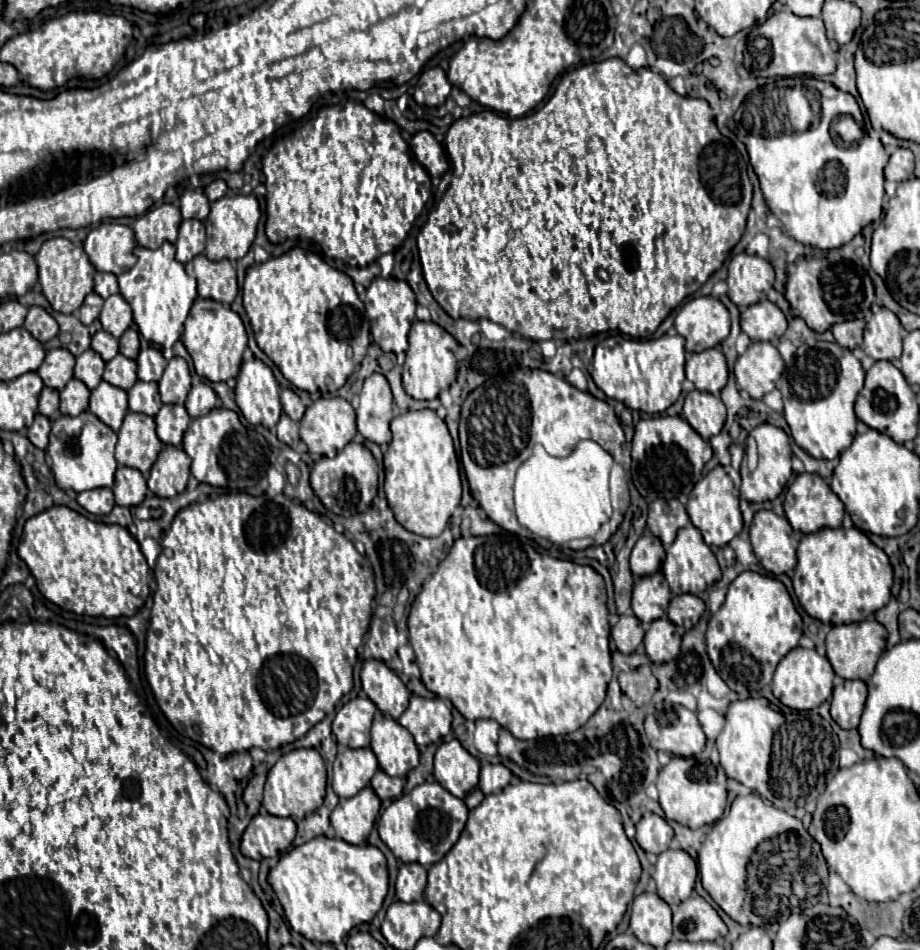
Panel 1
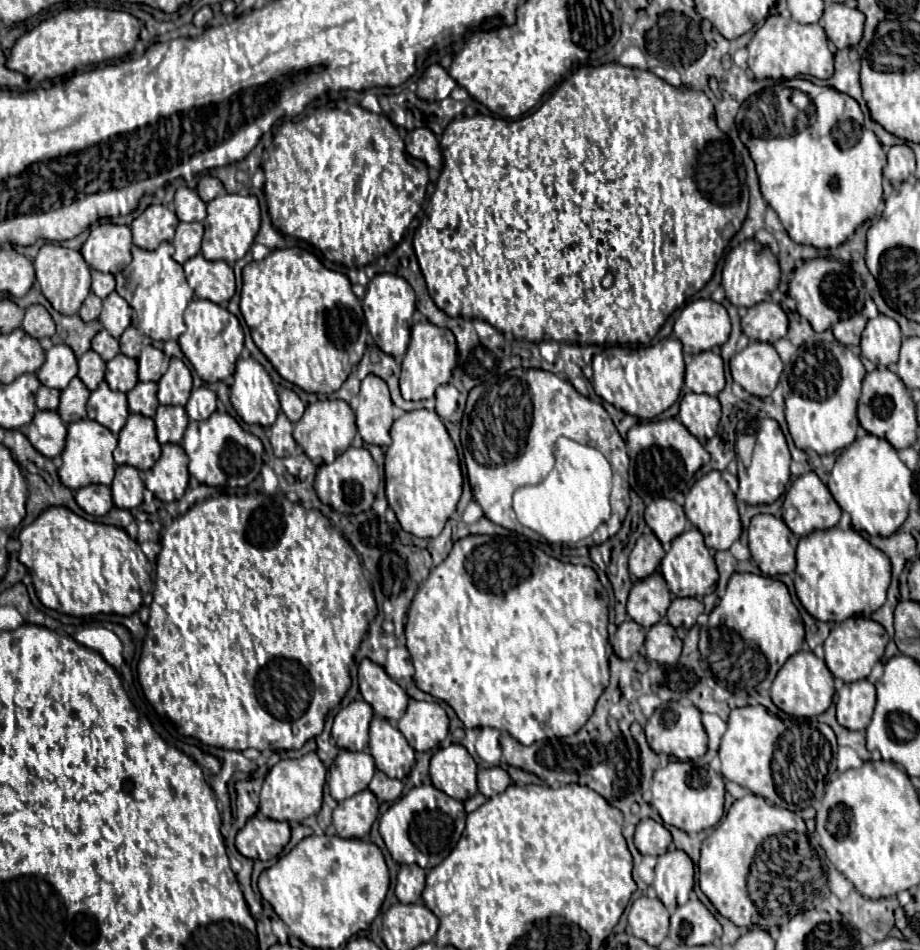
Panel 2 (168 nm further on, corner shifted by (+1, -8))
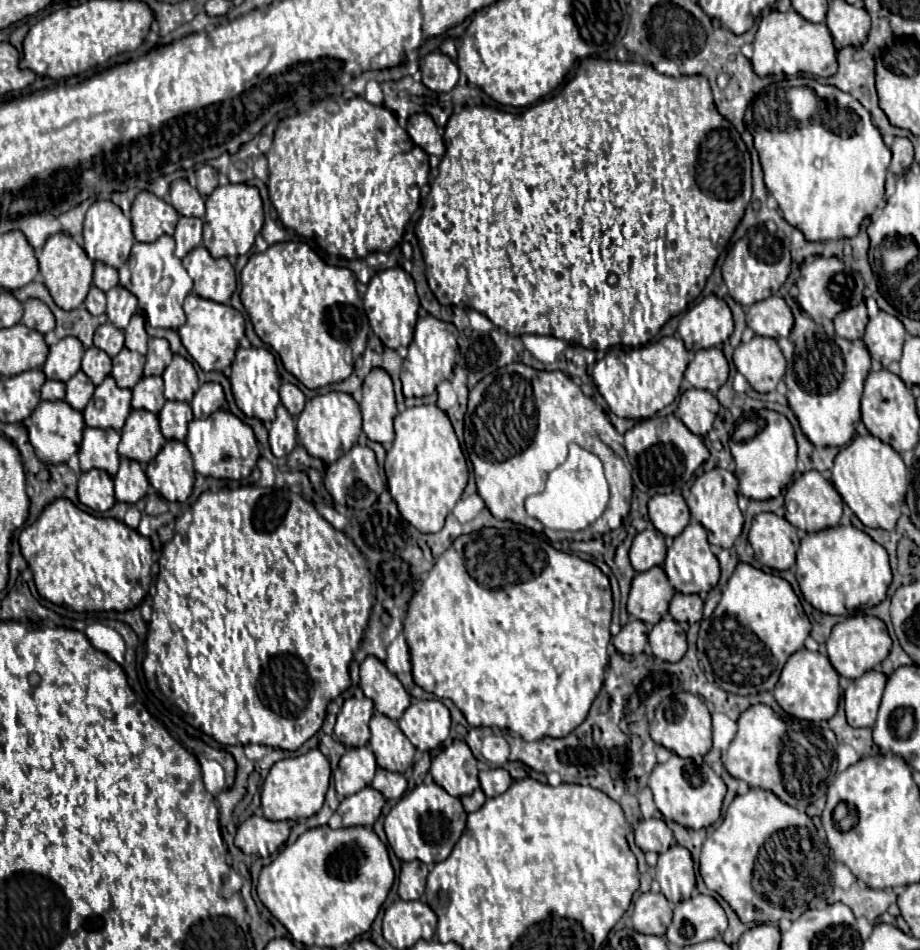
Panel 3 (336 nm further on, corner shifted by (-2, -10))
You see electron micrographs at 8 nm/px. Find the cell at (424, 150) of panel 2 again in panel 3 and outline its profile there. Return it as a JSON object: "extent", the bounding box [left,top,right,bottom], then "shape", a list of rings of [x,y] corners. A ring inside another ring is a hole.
{"extent":[408,115,444,157],"shape":[[[414,115],[412,119],[408,119],[408,135],[414,141],[416,147],[424,149],[428,155],[436,155],[442,157],[444,155],[444,141],[438,133],[438,127],[432,123],[432,119],[428,119],[428,115]]]}

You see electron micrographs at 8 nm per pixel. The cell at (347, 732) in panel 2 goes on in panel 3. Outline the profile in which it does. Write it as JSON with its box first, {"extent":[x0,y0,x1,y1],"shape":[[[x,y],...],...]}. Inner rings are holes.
{"extent":[334,699,374,747],"shape":[[[346,699],[342,711],[336,719],[334,737],[346,747],[364,747],[370,741],[370,717],[374,713],[374,705],[370,699]]]}

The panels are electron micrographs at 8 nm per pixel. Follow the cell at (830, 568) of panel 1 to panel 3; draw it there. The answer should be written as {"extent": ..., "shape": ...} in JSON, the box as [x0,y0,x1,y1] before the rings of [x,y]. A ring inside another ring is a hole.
{"extent":[796,525,892,615],"shape":[[[836,525],[802,537],[796,559],[796,579],[804,599],[814,609],[828,615],[852,615],[856,609],[866,605],[876,607],[886,599],[892,571],[888,553],[870,535],[852,525]]]}

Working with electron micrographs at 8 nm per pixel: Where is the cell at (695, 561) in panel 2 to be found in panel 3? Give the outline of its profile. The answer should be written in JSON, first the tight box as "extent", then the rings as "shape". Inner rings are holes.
{"extent":[664,521,720,593],"shape":[[[692,521],[672,543],[668,549],[666,561],[664,561],[664,571],[672,583],[672,587],[678,593],[708,593],[712,587],[716,587],[720,579],[720,565],[716,555],[710,551],[710,545],[706,541],[706,531],[700,527],[700,523]]]}

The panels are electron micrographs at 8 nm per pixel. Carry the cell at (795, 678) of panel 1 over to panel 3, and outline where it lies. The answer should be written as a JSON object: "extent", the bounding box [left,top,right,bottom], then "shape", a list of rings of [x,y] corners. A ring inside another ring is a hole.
{"extent":[774,649,840,721],"shape":[[[800,649],[784,665],[780,679],[774,687],[774,699],[788,715],[792,715],[796,719],[808,719],[808,721],[830,719],[836,713],[838,701],[840,701],[838,673],[830,665],[826,655],[812,653],[808,649]]]}

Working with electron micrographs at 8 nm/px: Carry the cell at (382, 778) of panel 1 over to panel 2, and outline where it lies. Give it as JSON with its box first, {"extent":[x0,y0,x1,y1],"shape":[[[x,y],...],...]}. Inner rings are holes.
{"extent":[369,771,403,801],"shape":[[[377,771],[373,775],[373,781],[369,783],[369,789],[377,795],[379,801],[395,801],[401,797],[401,791],[403,791],[403,783],[399,779],[391,779],[391,777],[385,777],[385,773]]]}

